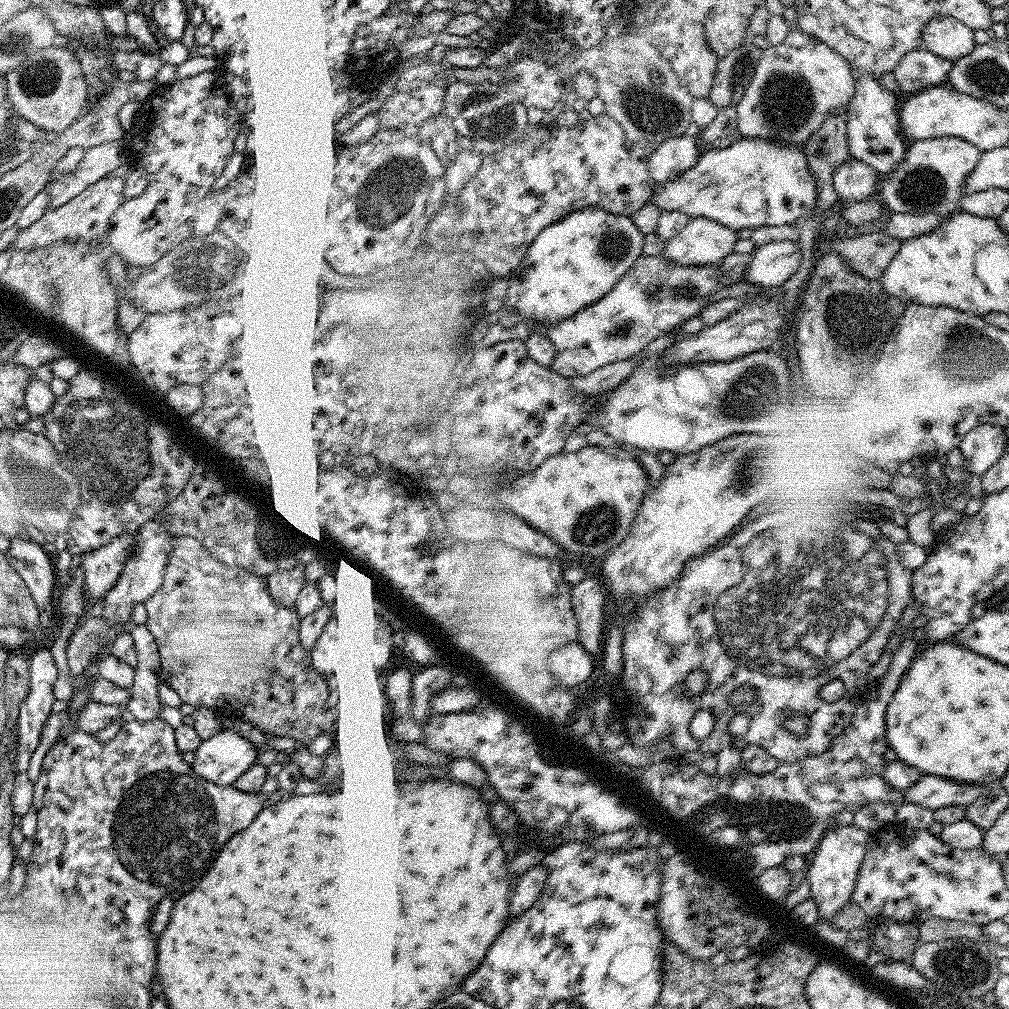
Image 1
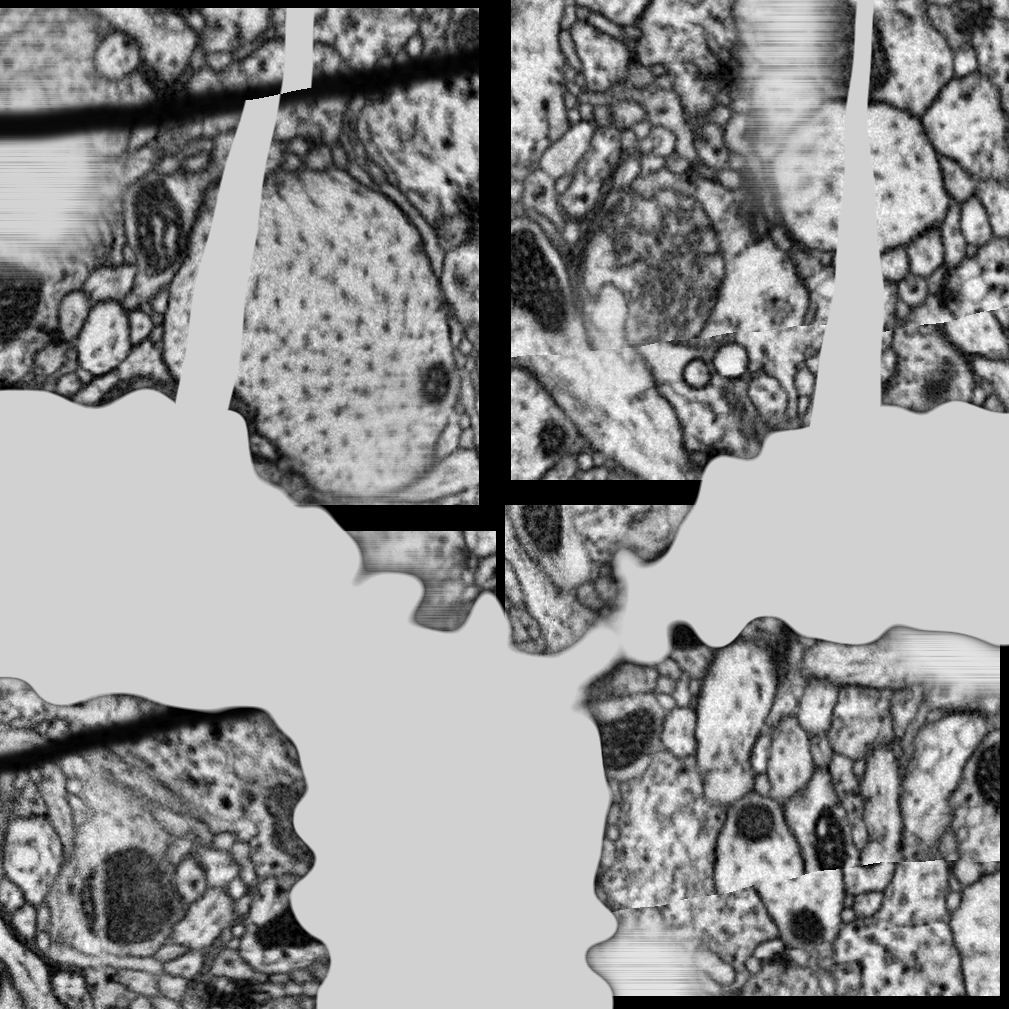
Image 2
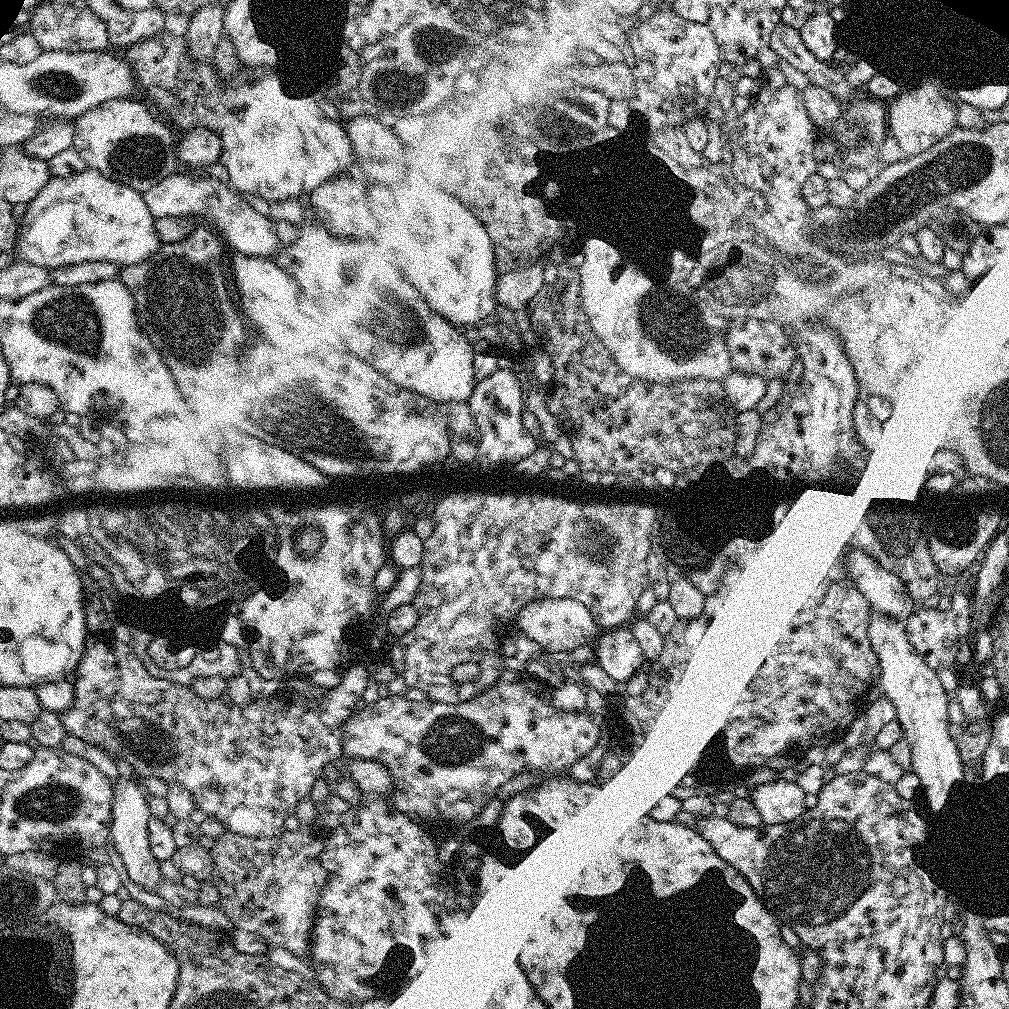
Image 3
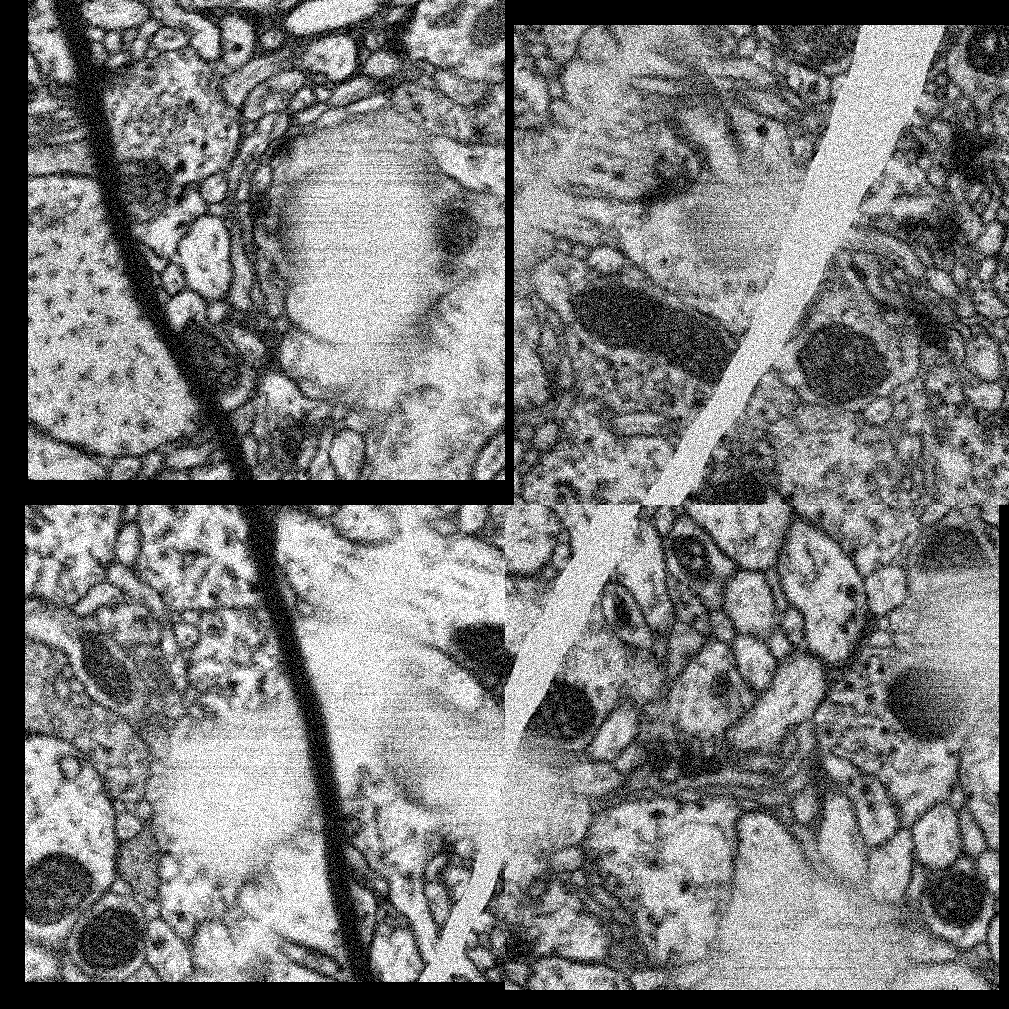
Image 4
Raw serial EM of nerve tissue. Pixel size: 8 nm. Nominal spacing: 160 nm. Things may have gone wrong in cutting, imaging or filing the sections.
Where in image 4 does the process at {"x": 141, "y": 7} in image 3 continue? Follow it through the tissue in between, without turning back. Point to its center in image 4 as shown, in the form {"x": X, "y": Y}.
{"x": 994, "y": 870}

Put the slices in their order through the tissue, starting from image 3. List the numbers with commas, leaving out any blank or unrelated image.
3, 1, 2, 4

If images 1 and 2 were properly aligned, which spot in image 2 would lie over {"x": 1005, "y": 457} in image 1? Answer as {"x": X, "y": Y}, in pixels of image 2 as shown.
{"x": 604, "y": 25}

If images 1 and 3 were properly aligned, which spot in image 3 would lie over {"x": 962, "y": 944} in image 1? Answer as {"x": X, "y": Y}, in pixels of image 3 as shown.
{"x": 11, "y": 873}

